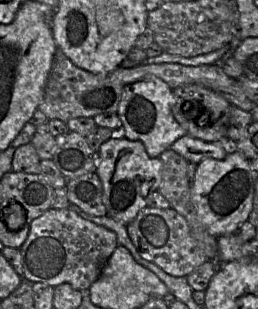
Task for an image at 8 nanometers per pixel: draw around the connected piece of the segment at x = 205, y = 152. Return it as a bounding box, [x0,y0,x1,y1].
[170,135,228,164]

